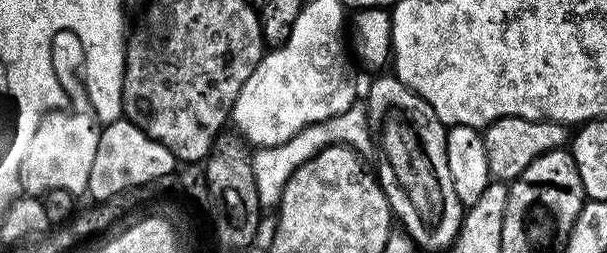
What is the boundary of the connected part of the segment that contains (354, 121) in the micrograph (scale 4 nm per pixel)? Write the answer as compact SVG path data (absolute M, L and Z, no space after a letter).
M364 101L353 103L352 107L341 114L336 114L326 121L316 122L307 126L304 131L299 131L288 142L280 146L257 148L251 156L250 162L254 169L255 185L259 193L261 208L275 208L279 202L281 193L288 184L290 177L305 163L312 159L324 147L350 146L355 148L362 157L375 154L376 141L372 139L370 129L370 115L372 116L369 104Z

